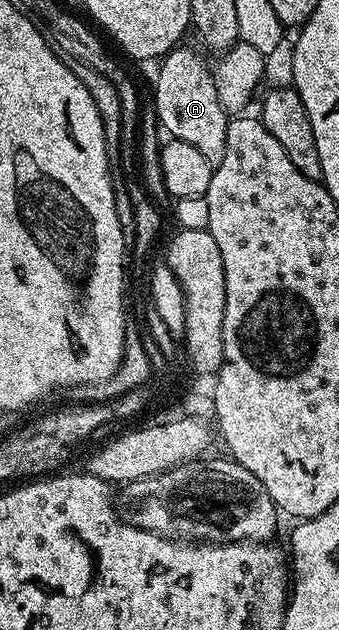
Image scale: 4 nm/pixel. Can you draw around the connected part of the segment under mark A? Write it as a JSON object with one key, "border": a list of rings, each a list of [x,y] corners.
{"border":[[[178,45],[160,60],[157,71],[157,88],[153,91],[153,103],[157,106],[157,119],[170,132],[172,138],[187,141],[187,145],[199,149],[211,164],[223,161],[227,149],[227,125],[230,116],[219,101],[210,64],[205,64],[191,48]]]}

